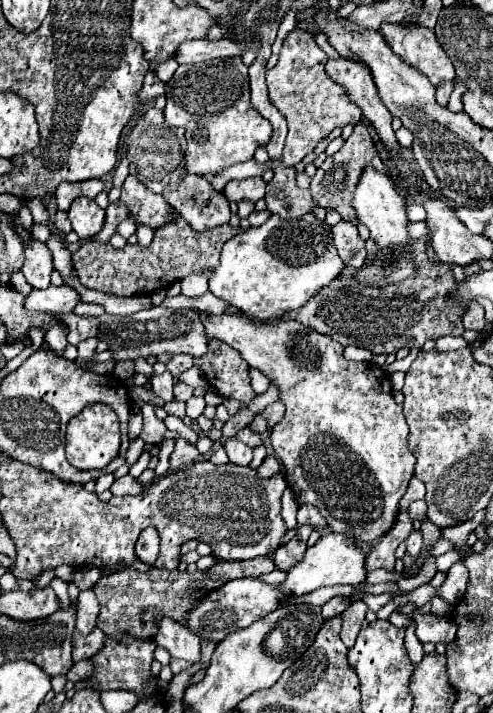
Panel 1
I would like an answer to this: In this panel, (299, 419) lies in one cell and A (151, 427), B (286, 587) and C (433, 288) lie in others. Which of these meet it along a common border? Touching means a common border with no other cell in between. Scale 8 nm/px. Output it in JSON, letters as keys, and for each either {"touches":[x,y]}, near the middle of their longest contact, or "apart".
{"A":"apart","B":{"touches":[344,535]},"C":{"touches":[315,330]}}

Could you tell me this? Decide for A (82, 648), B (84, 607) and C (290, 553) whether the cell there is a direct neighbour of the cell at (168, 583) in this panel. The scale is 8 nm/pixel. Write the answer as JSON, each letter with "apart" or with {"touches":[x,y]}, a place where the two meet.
{"A":{"touches":[101,630]},"B":{"touches":[99,605]},"C":{"touches":[274,562]}}

